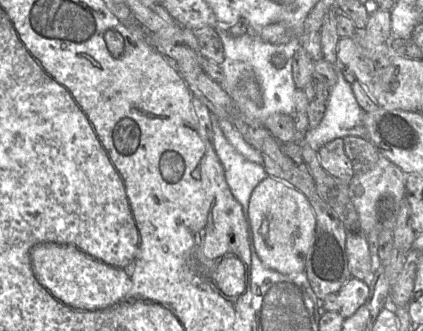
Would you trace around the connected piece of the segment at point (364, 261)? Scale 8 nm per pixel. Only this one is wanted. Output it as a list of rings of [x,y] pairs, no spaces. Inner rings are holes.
[[[349,231],[346,240],[346,250],[352,276],[361,279],[372,288],[376,273],[372,266],[367,239],[359,232]]]

